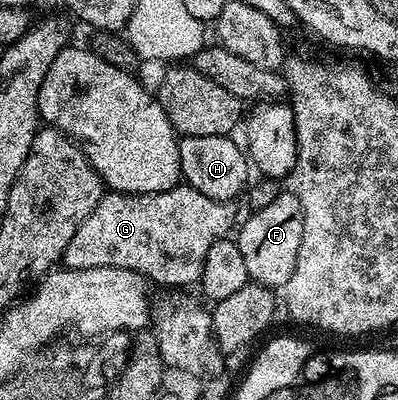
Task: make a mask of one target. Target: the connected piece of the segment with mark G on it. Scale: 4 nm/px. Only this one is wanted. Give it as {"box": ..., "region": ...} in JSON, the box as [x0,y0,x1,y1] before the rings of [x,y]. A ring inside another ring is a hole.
{"box":[61,186,236,286],"region":[[[186,186],[140,196],[108,191],[97,202],[93,214],[77,226],[77,234],[69,238],[61,260],[66,267],[77,270],[133,270],[146,276],[152,285],[195,286],[199,284],[209,246],[224,239],[230,233],[227,231],[236,227],[235,206],[225,200],[205,198],[205,194]]]}

